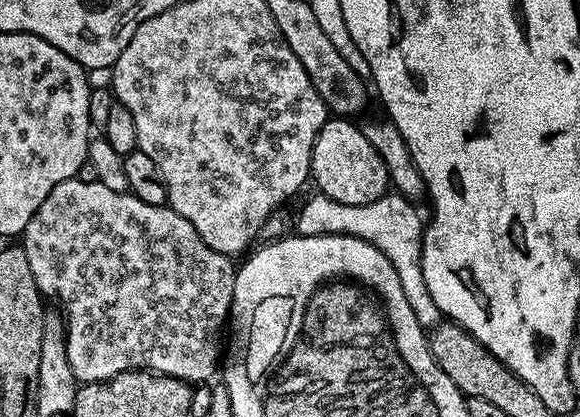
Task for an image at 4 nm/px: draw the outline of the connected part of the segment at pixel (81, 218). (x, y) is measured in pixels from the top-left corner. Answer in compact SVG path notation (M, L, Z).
M72 179L61 183L57 187L53 187L53 191L49 191L49 195L45 199L45 203L41 203L41 207L37 207L37 215L33 215L33 219L29 219L27 230L21 234L21 244L25 255L29 255L29 271L33 271L33 279L37 279L37 287L44 298L60 301L61 312L65 318L67 327L67 354L69 355L69 367L73 367L73 375L79 383L88 381L108 381L122 373L134 373L136 371L146 371L149 373L161 373L165 377L176 377L188 383L207 383L212 380L210 378L216 376L217 370L221 365L221 350L225 345L225 326L229 321L231 311L231 300L233 299L233 283L235 282L236 262L228 254L213 251L213 247L209 247L205 243L205 239L201 239L201 235L197 235L197 231L193 231L193 223L189 223L189 219L185 219L181 215L177 215L177 211L167 205L150 205L149 203L141 203L141 199L134 197L129 191L126 193L118 193L117 191L109 191L109 187L105 187L101 182L81 183L78 179Z

